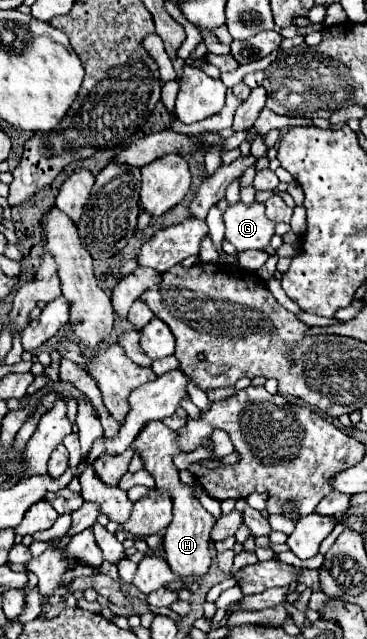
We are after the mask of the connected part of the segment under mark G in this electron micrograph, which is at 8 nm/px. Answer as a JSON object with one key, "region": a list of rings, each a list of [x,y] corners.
{"region":[[[242,201],[228,205],[224,211],[224,239],[238,251],[264,249],[274,235],[274,221],[264,215],[262,203],[244,205]]]}

